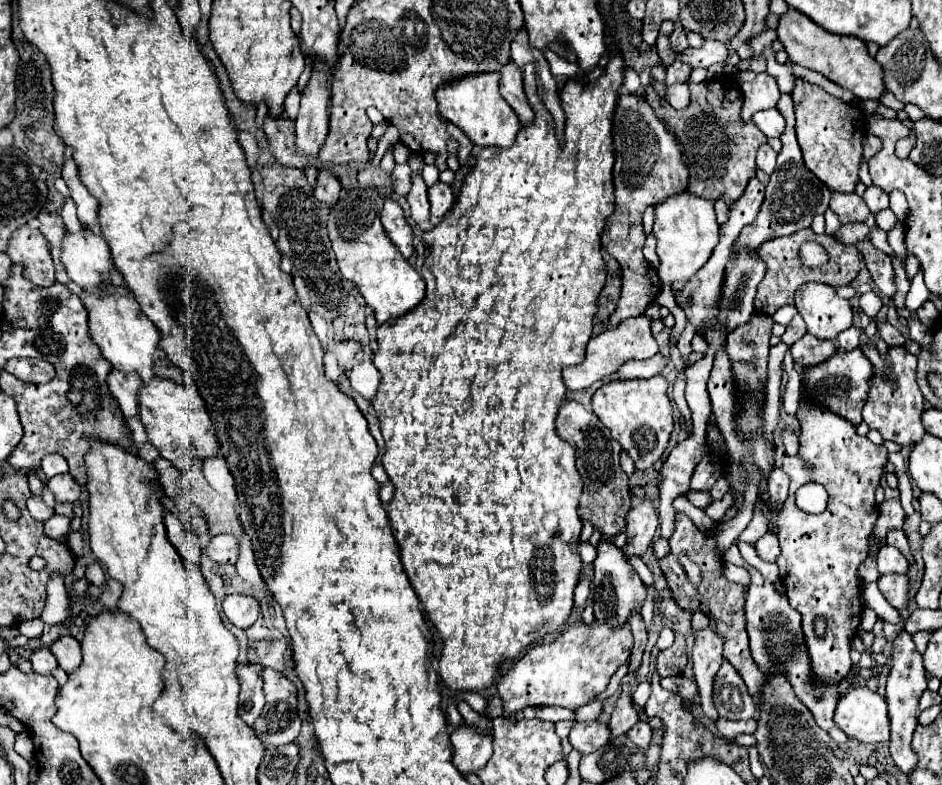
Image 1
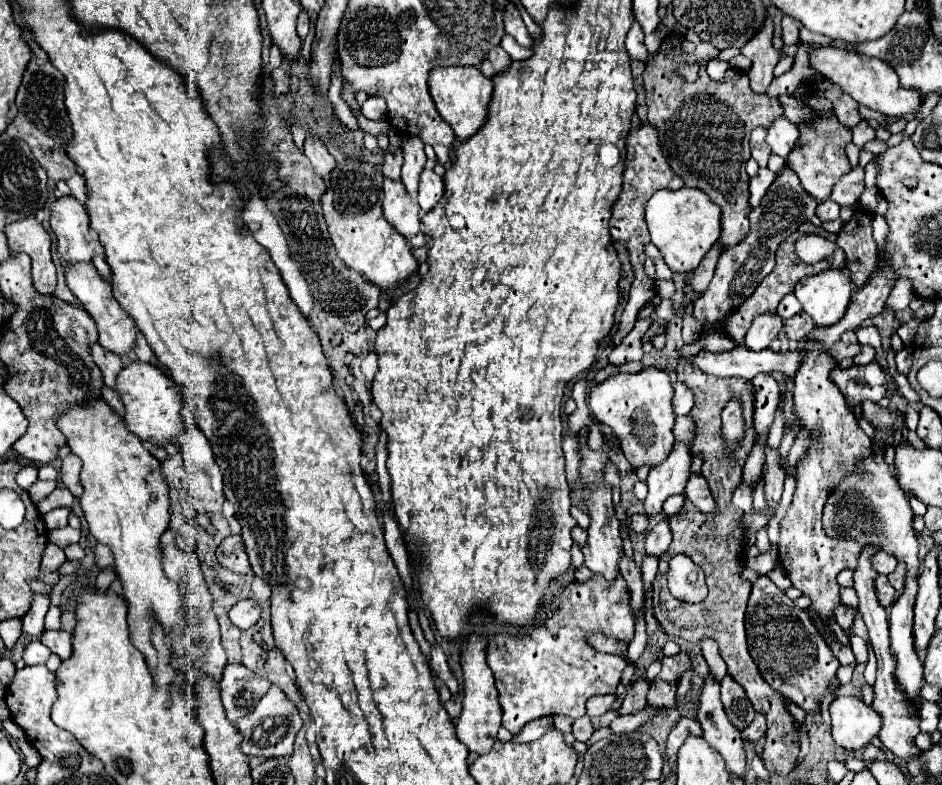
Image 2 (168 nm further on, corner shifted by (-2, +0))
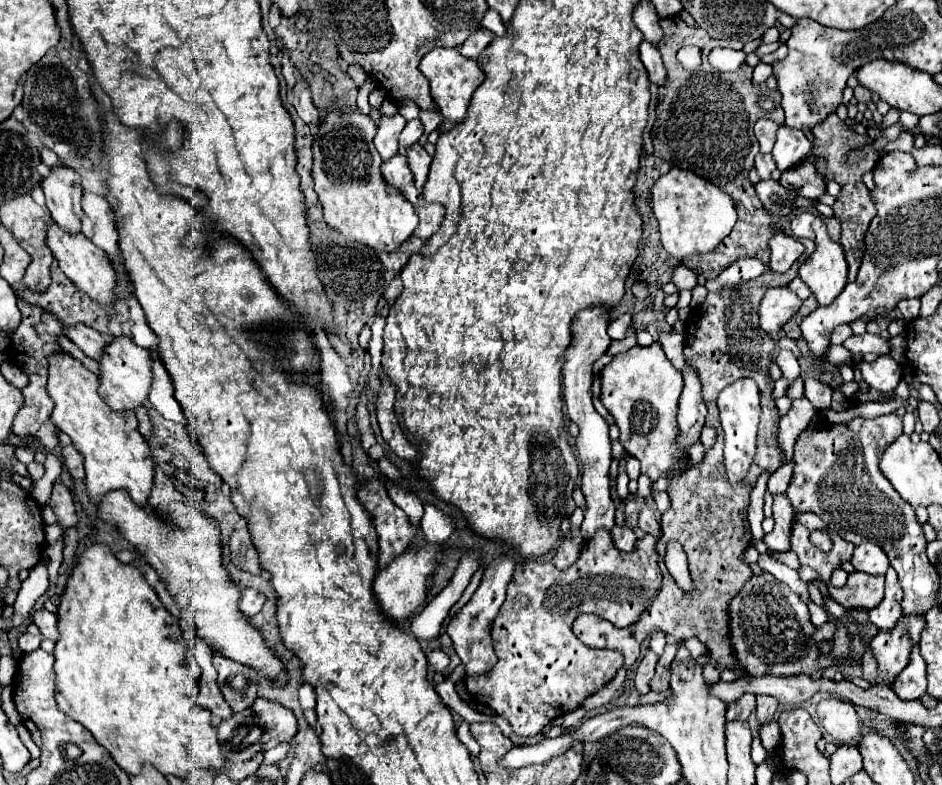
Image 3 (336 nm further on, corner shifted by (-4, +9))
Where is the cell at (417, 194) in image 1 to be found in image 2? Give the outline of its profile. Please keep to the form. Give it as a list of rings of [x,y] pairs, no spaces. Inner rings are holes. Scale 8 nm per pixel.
[[[407,136],[401,142],[403,150],[403,168],[401,168],[401,180],[411,194],[411,198],[417,196],[417,186],[419,186],[419,174],[425,166],[425,152],[423,152],[423,142],[417,136]]]

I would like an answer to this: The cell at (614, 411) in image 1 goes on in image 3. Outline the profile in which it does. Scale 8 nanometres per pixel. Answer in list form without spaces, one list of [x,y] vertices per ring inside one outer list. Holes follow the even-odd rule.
[[[659,343],[619,353],[601,371],[601,403],[615,417],[625,451],[639,459],[641,473],[651,481],[673,469],[673,457],[677,457],[677,447],[673,445],[673,437],[677,437],[675,415],[681,391],[683,377],[665,357]]]

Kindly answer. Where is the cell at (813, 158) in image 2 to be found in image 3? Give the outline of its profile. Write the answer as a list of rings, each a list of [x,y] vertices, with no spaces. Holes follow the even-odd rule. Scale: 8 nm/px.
[[[811,153],[799,165],[793,165],[791,169],[783,171],[779,181],[785,187],[795,187],[801,197],[809,197],[809,199],[817,201],[825,193],[825,177],[821,177],[813,159],[815,159],[815,155]]]

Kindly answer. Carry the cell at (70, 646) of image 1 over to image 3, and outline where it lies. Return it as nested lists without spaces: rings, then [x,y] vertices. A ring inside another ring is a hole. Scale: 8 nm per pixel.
[[[39,609],[33,613],[33,623],[39,627],[41,635],[51,639],[51,641],[57,641],[59,639],[59,629],[57,629],[57,615],[55,613],[49,613],[47,609]]]

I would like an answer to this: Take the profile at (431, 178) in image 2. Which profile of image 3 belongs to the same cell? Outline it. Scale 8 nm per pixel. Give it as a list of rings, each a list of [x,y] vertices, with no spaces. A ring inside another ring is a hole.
[[[413,145],[413,149],[409,151],[409,169],[415,175],[415,187],[419,191],[423,191],[423,185],[427,183],[429,177],[429,165],[431,165],[431,155],[421,147],[421,145]]]

